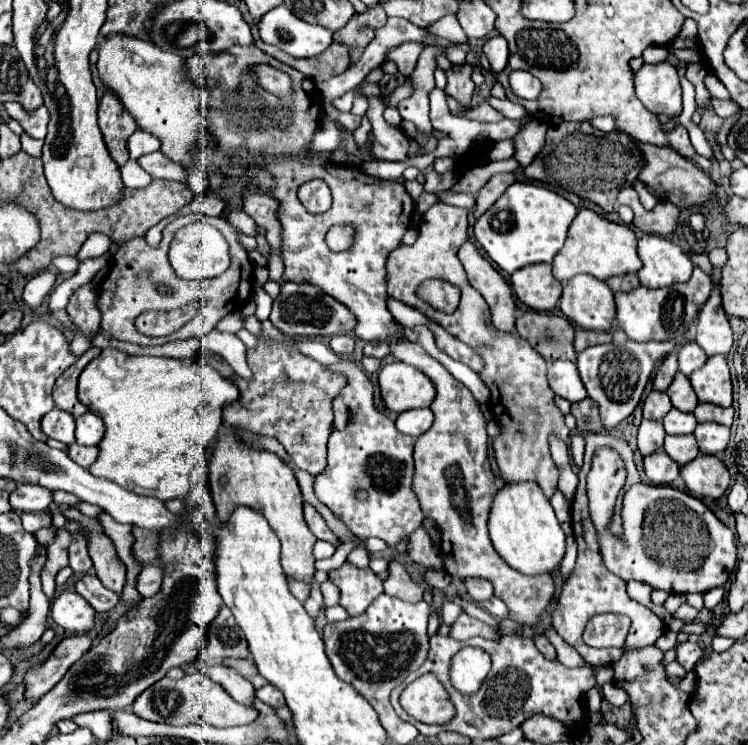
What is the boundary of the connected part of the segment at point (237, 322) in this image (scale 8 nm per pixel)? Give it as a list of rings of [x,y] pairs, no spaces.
[[[231,313],[231,315],[227,315],[225,319],[221,319],[221,323],[217,323],[215,331],[237,333],[241,327],[243,327],[243,321],[241,321],[241,317],[239,317],[237,313]]]

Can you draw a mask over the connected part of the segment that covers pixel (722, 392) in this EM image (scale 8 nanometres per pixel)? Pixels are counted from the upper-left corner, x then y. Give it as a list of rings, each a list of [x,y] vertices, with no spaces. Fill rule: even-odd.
[[[725,355],[709,357],[701,369],[693,371],[689,381],[701,403],[713,403],[719,407],[731,405],[731,377]]]

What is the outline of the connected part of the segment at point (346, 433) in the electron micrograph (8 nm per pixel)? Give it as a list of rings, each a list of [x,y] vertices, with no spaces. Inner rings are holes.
[[[349,359],[339,365],[327,367],[329,371],[341,373],[347,377],[347,385],[333,401],[333,433],[329,437],[329,451],[327,451],[327,467],[321,475],[315,477],[315,495],[321,503],[325,503],[337,519],[341,519],[357,537],[369,539],[379,537],[387,545],[395,547],[399,541],[407,539],[423,521],[421,505],[417,503],[417,495],[413,495],[413,445],[415,439],[403,435],[395,429],[395,423],[379,413],[373,405],[373,385],[367,375]],[[357,491],[367,491],[367,499],[359,499]]]

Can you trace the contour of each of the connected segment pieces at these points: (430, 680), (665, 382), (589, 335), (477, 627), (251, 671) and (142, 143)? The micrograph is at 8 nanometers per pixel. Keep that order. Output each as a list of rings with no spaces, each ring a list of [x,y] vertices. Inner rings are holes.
[[[431,673],[417,677],[405,687],[401,693],[401,707],[423,723],[443,725],[455,715],[447,691]]]
[[[671,351],[671,353],[665,357],[665,361],[661,363],[661,367],[659,367],[659,371],[657,371],[655,379],[653,379],[653,387],[655,387],[657,391],[667,391],[667,387],[671,385],[671,381],[673,381],[673,377],[675,377],[677,371],[679,371],[677,351]]]
[[[577,329],[575,333],[575,349],[587,349],[591,345],[599,345],[599,343],[611,343],[613,335],[609,331],[585,331],[585,329]]]
[[[461,613],[459,619],[451,627],[451,637],[469,639],[469,637],[475,637],[475,635],[481,635],[481,637],[487,637],[487,639],[497,639],[497,637],[501,637],[501,631],[489,627],[487,623],[475,619],[475,617],[469,617],[467,613]]]
[[[225,659],[223,665],[225,667],[233,667],[239,675],[243,675],[245,679],[249,679],[255,689],[267,685],[267,681],[261,679],[261,675],[257,675],[257,667],[255,667],[253,659]]]
[[[137,129],[129,141],[127,141],[127,149],[129,149],[129,155],[131,159],[139,159],[141,155],[147,155],[147,153],[153,153],[153,151],[159,151],[161,143],[157,137],[145,133],[143,129]]]

